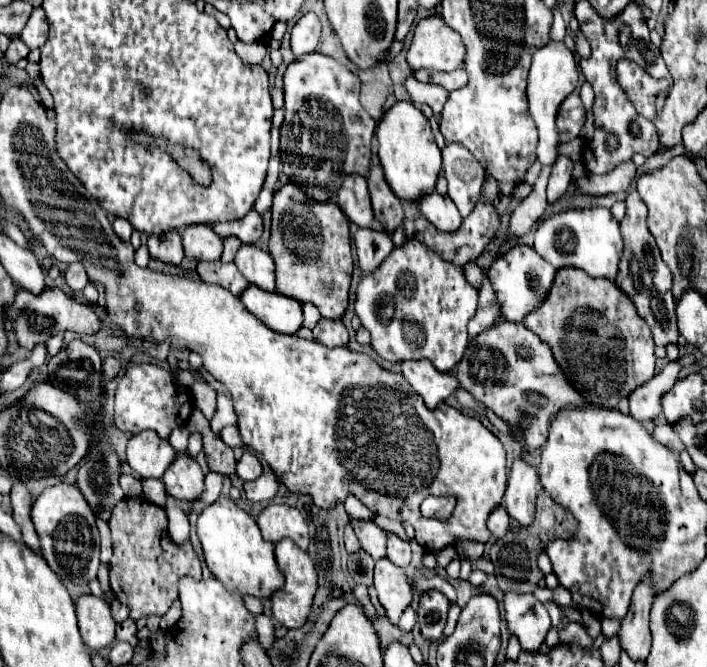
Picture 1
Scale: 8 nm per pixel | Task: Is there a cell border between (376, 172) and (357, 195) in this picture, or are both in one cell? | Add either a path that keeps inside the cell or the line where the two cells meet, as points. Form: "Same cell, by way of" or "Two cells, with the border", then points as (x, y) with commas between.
Two cells, with the border (366, 176), (368, 190), (370, 193), (370, 200), (372, 203), (372, 208), (375, 217), (386, 227), (386, 232)

